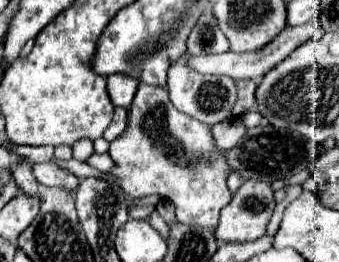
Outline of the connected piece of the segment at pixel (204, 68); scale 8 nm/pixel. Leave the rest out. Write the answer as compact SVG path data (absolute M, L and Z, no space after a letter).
M312 20L312 22L306 22L306 26L298 26L298 28L288 26L270 44L266 44L264 48L260 48L256 52L226 52L226 54L210 54L210 56L193 56L189 57L187 64L190 68L202 74L226 74L226 76L232 76L234 80L260 78L270 68L274 68L278 62L282 62L296 46L304 44L310 38L320 38L320 36L322 36L320 22L318 20Z

